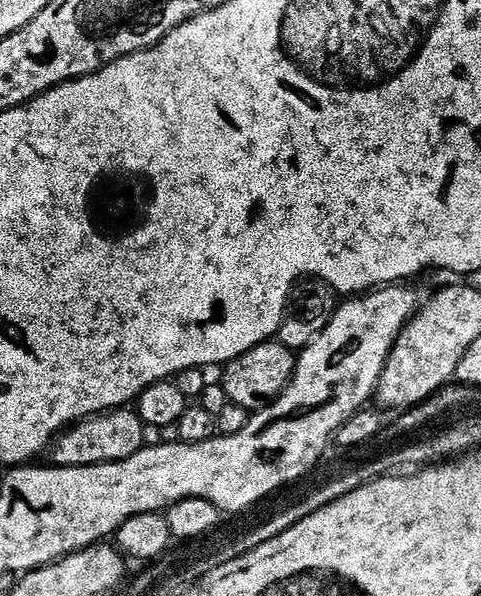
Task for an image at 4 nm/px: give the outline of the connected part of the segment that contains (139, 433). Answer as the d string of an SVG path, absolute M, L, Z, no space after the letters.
M112 410L107 414L91 417L83 423L71 425L56 437L50 448L51 463L58 468L83 468L89 464L113 464L115 460L130 458L145 447L144 432L146 425L136 410Z

